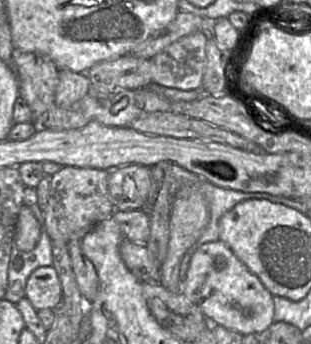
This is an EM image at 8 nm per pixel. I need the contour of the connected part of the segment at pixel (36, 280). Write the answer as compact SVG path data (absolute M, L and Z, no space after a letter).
M53 266L39 267L27 280L26 297L38 311L54 310L62 302L62 286Z

